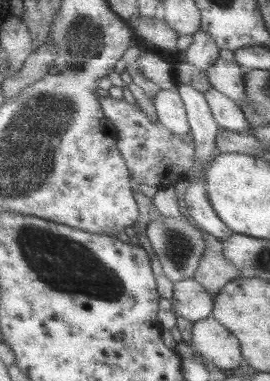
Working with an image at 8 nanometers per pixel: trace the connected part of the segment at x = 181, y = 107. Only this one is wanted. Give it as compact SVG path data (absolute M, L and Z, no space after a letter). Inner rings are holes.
M161 90L149 103L155 105L158 119L176 136L186 136L192 132L187 108L179 91Z

